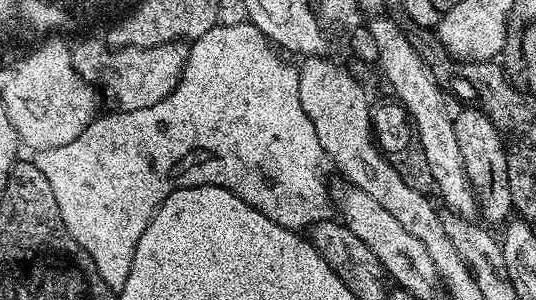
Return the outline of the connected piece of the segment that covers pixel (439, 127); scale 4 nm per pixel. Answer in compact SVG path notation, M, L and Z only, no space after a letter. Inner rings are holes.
M372 17L367 20L366 26L378 45L378 68L388 78L396 94L393 96L407 109L416 127L416 135L422 141L422 153L426 153L426 165L430 165L438 195L444 198L451 214L469 221L475 220L478 215L476 194L462 165L462 149L458 149L458 141L454 137L453 120L446 115L445 106L442 105L445 92L440 90L438 81L434 81L434 73L430 73L430 68L422 62L422 57L418 57L410 41L406 41L406 33L402 33L392 19Z

